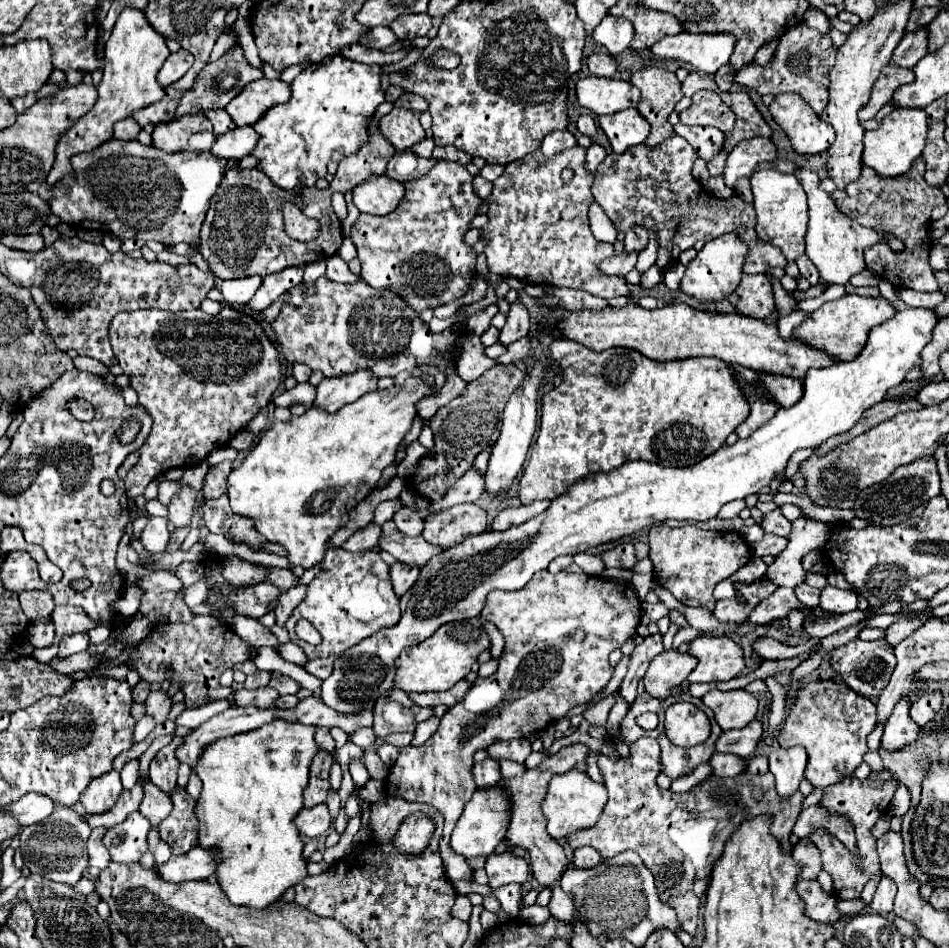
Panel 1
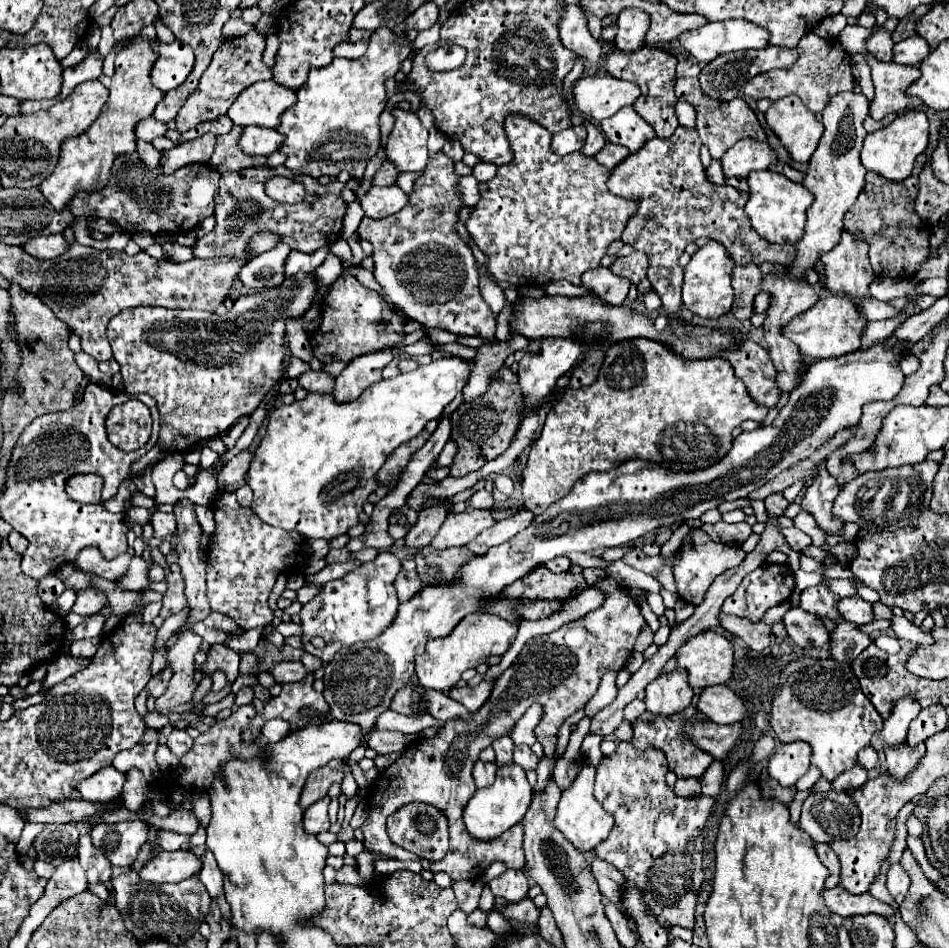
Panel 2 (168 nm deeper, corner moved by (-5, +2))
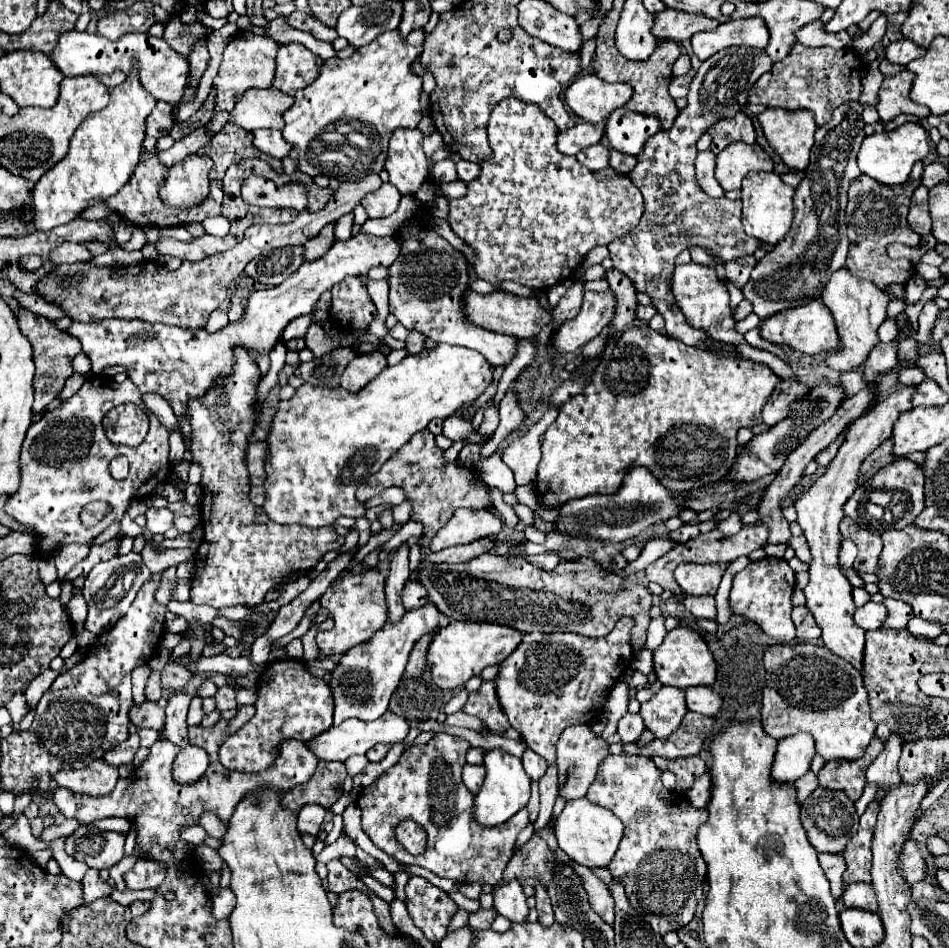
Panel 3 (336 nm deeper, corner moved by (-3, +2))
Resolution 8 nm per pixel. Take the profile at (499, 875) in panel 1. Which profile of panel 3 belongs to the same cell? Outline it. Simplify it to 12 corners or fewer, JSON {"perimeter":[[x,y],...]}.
{"perimeter":[[518,880],[494,888],[494,908],[512,922],[526,920]]}

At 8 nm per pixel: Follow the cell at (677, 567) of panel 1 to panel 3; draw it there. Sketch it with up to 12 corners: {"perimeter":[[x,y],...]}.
{"perimeter":[[680,564],[686,596],[714,596],[728,564]]}

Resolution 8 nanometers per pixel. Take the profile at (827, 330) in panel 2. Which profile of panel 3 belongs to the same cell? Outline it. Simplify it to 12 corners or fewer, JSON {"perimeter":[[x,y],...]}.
{"perimeter":[[820,300],[760,322],[764,340],[804,354],[840,338]]}

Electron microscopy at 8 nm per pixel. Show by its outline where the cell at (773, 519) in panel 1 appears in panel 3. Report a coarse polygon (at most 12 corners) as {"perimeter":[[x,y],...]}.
{"perimeter":[[804,536],[790,538],[788,546],[794,548],[796,558],[810,562],[810,550]]}

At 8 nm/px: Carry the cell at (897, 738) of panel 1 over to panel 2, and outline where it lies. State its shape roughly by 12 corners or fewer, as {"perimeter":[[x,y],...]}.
{"perimeter":[[924,744],[886,750],[886,774],[902,780],[924,756]]}

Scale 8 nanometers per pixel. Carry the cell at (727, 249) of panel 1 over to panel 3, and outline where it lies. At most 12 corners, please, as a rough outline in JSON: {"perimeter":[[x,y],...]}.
{"perimeter":[[708,264],[674,268],[672,292],[690,326],[732,344],[782,378],[792,368],[736,332],[726,282]]}

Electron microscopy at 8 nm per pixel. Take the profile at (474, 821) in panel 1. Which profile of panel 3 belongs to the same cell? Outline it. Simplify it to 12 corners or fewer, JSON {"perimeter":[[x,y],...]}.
{"perimeter":[[496,748],[474,820],[500,826],[528,806],[530,778],[520,758]]}

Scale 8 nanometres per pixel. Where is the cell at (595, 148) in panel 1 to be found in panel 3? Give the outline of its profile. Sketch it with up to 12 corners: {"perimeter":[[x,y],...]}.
{"perimeter":[[610,150],[610,168],[628,174],[636,156]]}

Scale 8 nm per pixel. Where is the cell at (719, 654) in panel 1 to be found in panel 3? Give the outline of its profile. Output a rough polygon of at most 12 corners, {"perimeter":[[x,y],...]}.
{"perimeter":[[676,626],[654,650],[662,684],[716,682],[704,636]]}

